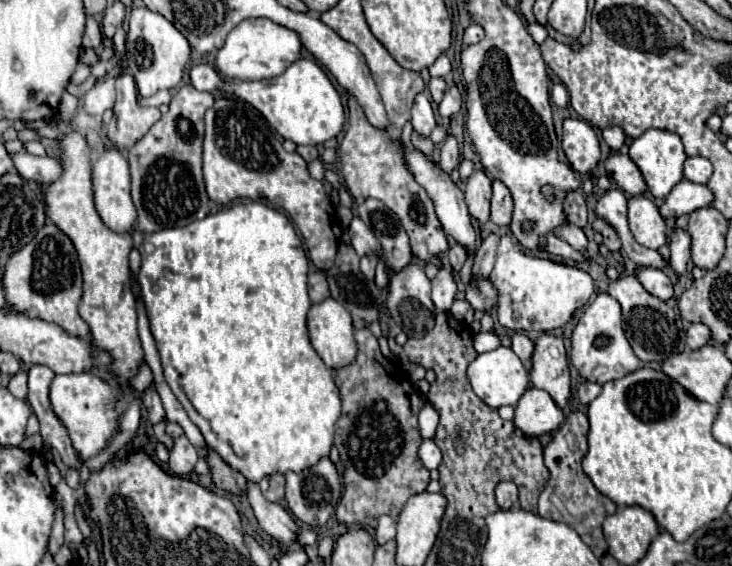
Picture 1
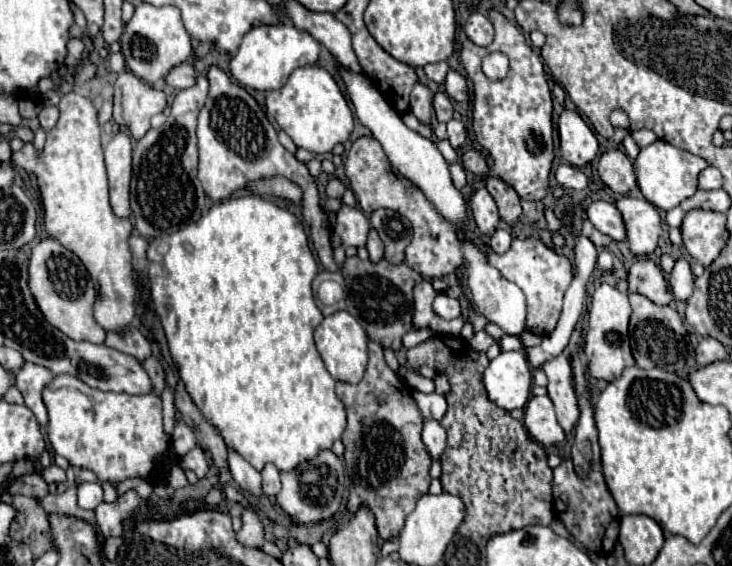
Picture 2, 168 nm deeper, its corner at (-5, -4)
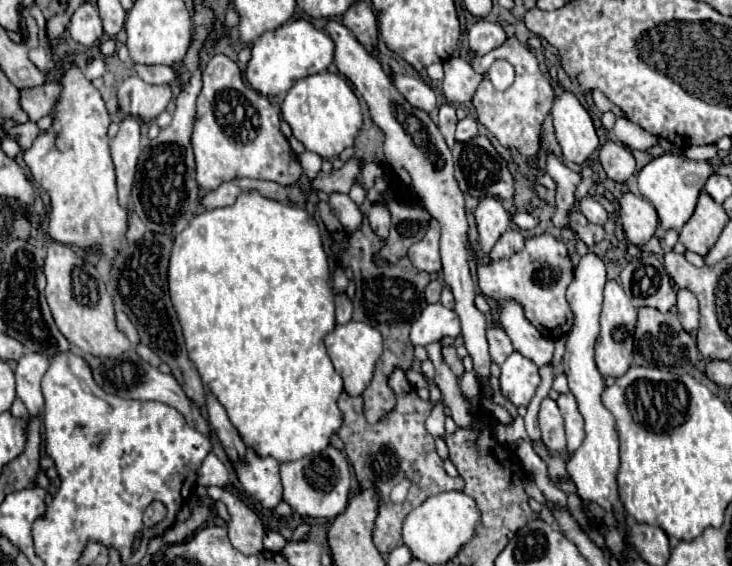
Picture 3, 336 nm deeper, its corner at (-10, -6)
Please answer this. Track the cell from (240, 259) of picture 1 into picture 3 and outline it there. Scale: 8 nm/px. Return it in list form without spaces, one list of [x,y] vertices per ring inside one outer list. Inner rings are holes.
[[[257,190],[241,192],[233,206],[205,210],[193,216],[189,226],[175,236],[171,260],[169,260],[169,292],[183,328],[187,352],[191,360],[195,360],[203,384],[207,384],[207,388],[215,392],[215,398],[227,408],[227,416],[243,436],[243,442],[255,444],[255,448],[259,448],[259,456],[273,456],[277,462],[299,460],[307,454],[321,452],[323,448],[327,448],[331,434],[335,434],[341,428],[343,416],[337,408],[337,398],[343,392],[343,380],[335,372],[323,346],[323,338],[335,328],[335,292],[329,284],[329,276],[331,276],[329,262],[323,250],[323,242],[315,218],[309,216],[297,204],[265,198]]]

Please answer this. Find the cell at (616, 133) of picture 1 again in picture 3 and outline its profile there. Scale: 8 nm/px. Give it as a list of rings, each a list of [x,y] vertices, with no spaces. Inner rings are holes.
[[[623,116],[617,118],[613,130],[615,130],[615,136],[617,136],[627,148],[631,148],[631,150],[641,150],[641,152],[645,152],[645,150],[649,150],[649,148],[653,148],[653,146],[659,144],[659,138],[655,138],[655,136],[649,134],[647,130],[639,128],[637,124],[631,124],[631,120],[627,120],[627,118],[623,118]]]

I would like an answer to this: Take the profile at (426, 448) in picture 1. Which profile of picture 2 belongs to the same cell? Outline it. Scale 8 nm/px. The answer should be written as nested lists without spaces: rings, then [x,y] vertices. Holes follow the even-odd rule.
[[[426,420],[422,430],[422,440],[428,450],[428,456],[432,460],[440,460],[444,448],[446,448],[446,430],[436,420]]]

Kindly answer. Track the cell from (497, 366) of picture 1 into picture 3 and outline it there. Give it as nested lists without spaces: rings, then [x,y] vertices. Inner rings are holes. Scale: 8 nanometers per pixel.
[[[513,352],[501,364],[501,392],[515,406],[527,406],[541,382],[539,368],[519,352]]]

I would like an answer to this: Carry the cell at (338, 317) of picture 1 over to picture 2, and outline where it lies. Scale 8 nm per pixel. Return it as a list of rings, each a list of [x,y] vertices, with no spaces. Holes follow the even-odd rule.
[[[346,310],[334,312],[330,316],[326,316],[320,326],[314,330],[314,340],[316,340],[316,348],[326,364],[326,370],[342,382],[360,382],[362,374],[366,372],[366,362],[368,362],[368,352],[366,352],[366,342],[368,336],[362,330],[360,322]]]

